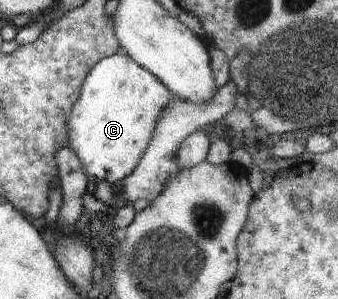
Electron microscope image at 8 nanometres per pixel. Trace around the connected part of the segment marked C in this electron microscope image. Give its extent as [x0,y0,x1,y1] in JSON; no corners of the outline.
[67,51,173,185]

